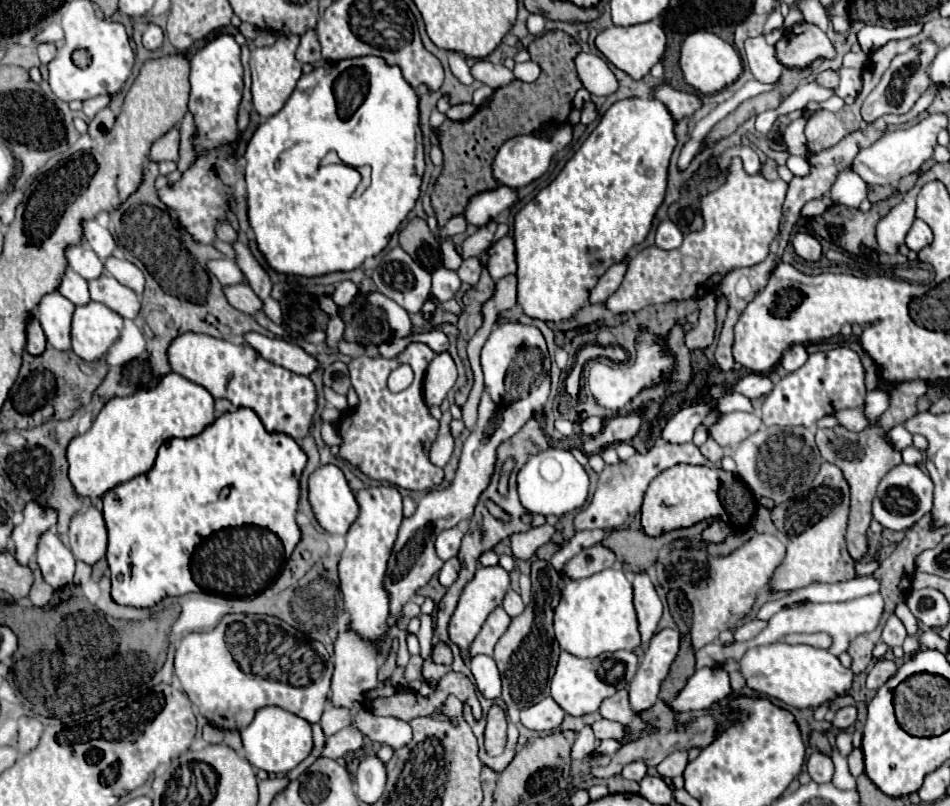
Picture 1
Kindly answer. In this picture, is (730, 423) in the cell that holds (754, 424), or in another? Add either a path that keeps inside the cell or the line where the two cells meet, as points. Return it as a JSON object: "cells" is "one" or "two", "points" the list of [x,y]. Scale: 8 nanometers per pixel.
{"cells":"one","points":[[742,420]]}

